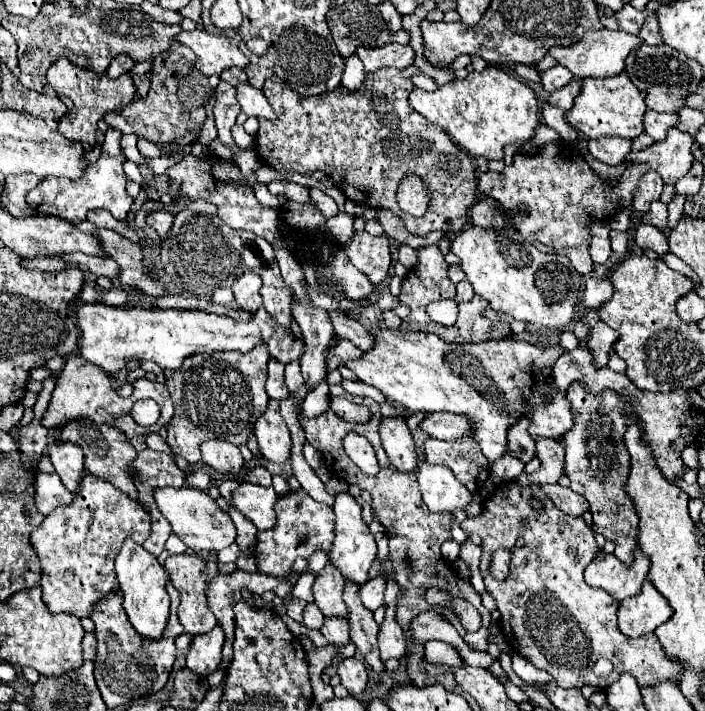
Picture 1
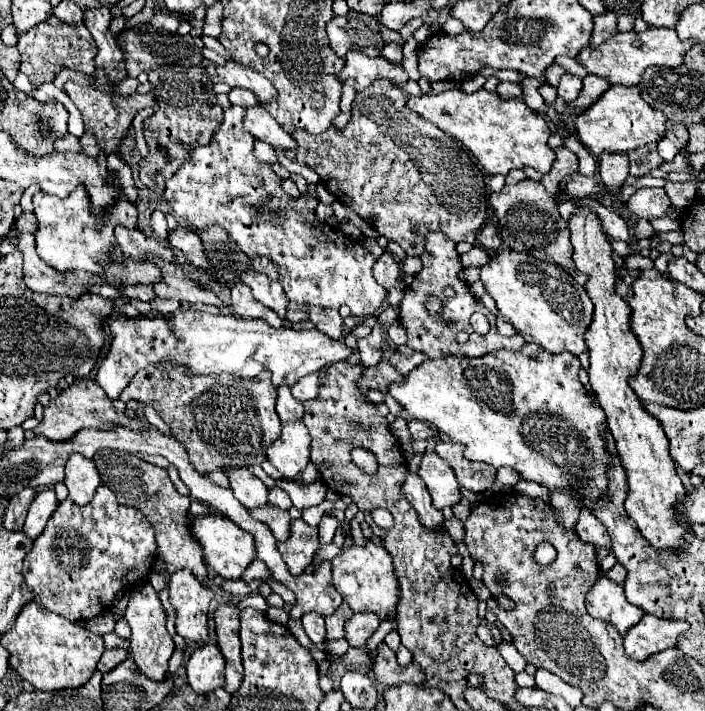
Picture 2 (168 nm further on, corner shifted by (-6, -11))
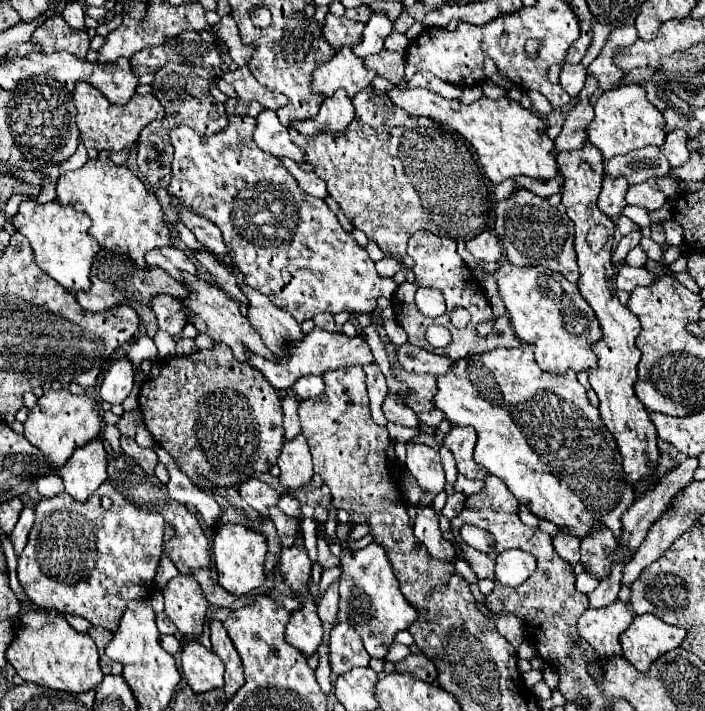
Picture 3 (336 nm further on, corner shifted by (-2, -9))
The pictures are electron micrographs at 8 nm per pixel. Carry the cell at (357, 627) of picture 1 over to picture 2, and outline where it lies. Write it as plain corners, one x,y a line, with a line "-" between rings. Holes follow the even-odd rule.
382,642
378,644
378,656
374,660
374,666
372,666
372,672
374,672
374,678
378,684
384,684
384,686
398,686
398,684
420,684
424,678
422,678
422,670
414,664
410,666
400,666
396,662
396,654

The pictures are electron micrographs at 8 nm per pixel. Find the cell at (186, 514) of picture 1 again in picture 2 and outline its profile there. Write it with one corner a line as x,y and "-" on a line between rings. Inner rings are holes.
222,514
190,516
190,534
198,538
198,544
204,552
204,562
224,578
240,578
246,566
256,558
254,538
248,532
242,532
232,520
226,520
226,516

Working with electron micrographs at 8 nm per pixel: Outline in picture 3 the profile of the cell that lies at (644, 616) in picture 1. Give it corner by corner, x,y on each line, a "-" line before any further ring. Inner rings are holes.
642,614
620,634
620,646
626,660
638,672
646,672
658,656
678,648
684,636
686,630
674,628
654,614

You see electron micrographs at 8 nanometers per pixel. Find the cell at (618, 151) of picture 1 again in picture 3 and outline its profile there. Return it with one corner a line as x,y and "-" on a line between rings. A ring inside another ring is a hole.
606,178
602,182
602,192
598,198
598,208
608,216
608,218
616,218
622,214
624,206
626,206
626,190
628,190
628,182
624,182
624,178

